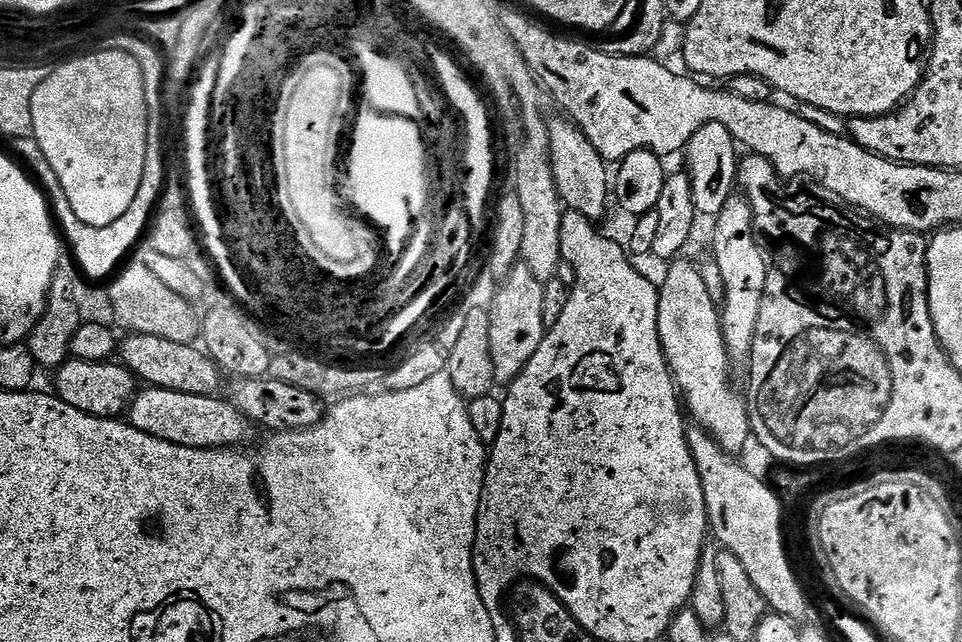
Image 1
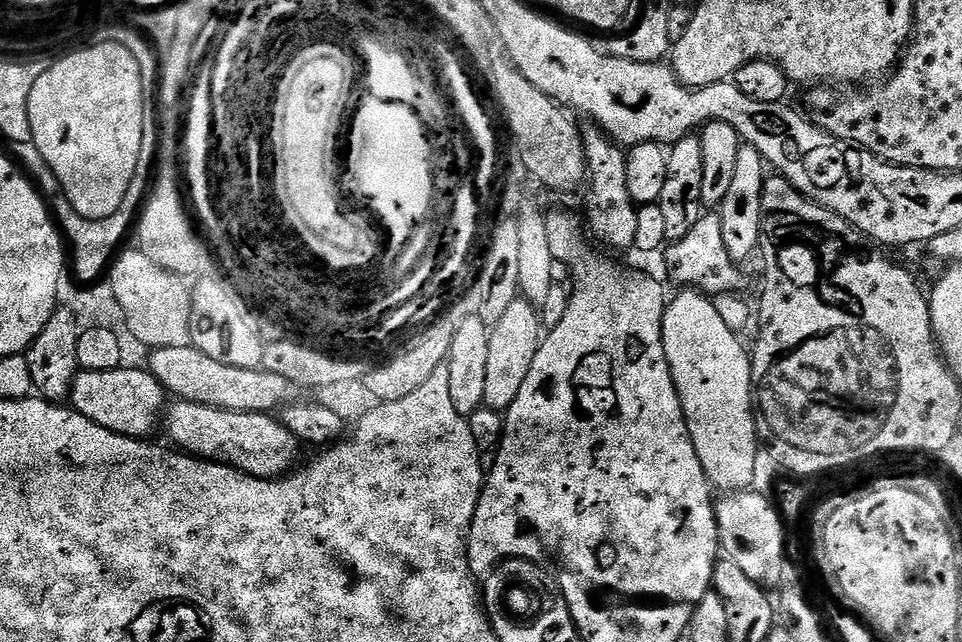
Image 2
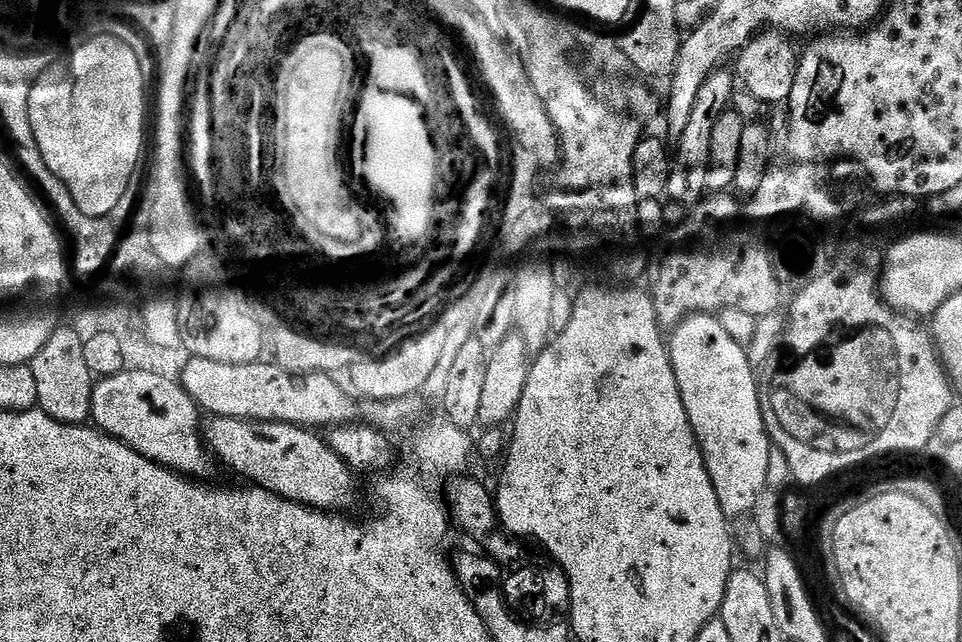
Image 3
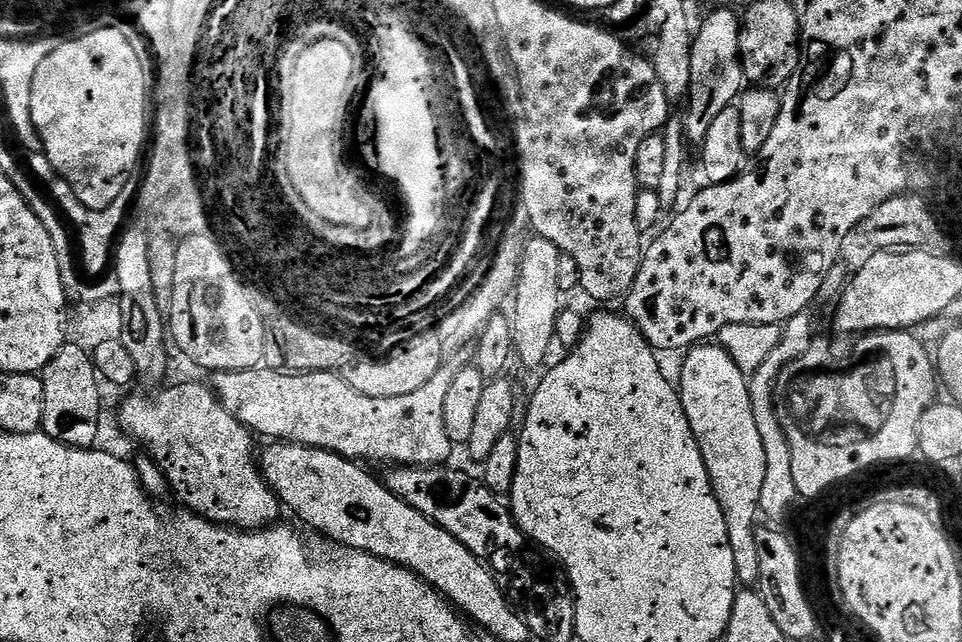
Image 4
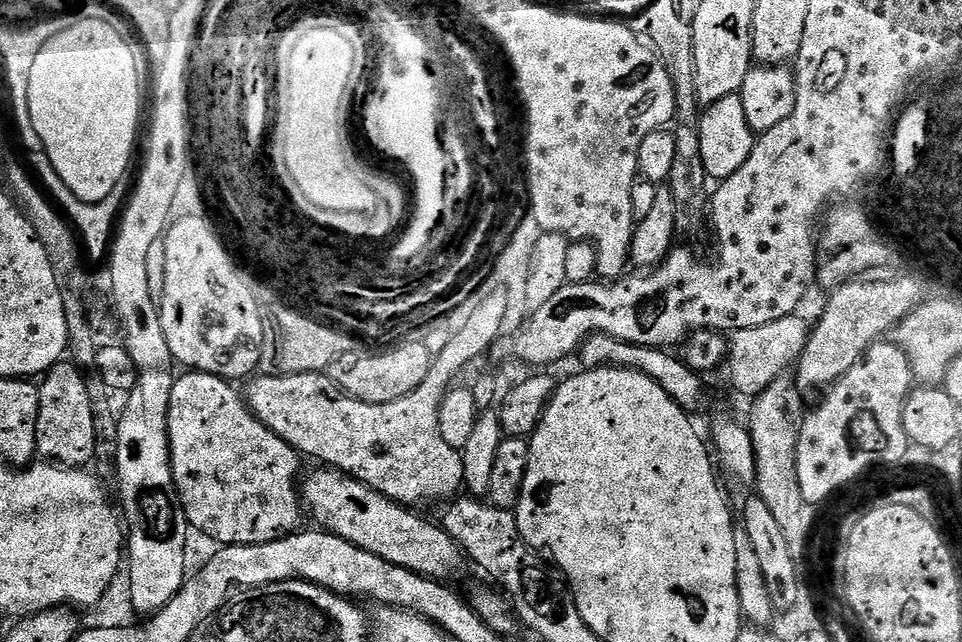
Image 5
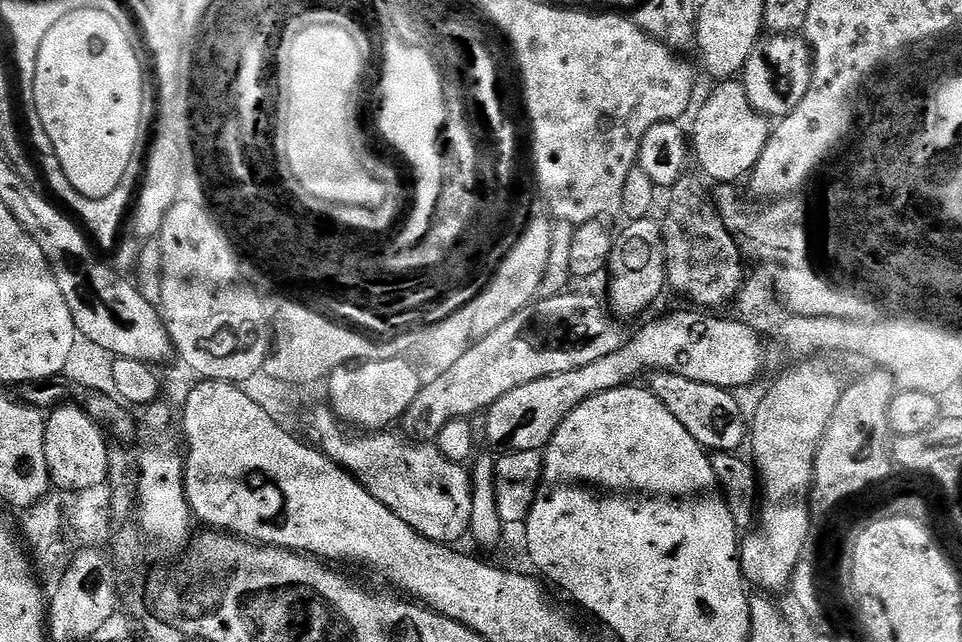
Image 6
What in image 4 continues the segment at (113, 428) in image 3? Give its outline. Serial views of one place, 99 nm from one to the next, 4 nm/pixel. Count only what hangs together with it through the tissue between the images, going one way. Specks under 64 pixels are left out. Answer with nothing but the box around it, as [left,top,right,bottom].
[120,383,282,530]

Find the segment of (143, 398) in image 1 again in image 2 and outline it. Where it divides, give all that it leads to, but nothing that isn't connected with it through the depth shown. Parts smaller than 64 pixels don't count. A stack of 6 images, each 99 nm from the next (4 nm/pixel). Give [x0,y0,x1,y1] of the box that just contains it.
[162,400,302,480]

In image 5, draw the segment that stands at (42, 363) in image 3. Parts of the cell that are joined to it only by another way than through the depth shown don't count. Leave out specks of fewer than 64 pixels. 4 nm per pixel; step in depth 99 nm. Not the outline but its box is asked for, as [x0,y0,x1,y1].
[36,362,96,468]

